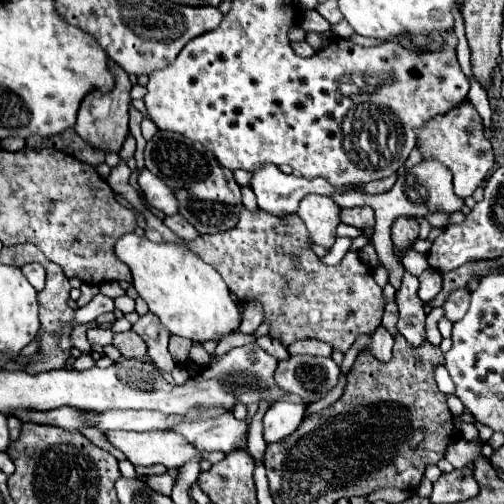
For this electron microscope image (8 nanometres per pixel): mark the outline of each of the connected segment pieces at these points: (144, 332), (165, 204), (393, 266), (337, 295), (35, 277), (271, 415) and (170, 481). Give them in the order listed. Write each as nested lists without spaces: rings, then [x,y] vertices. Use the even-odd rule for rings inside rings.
[[[152,312],[140,316],[140,320],[132,326],[132,330],[144,338],[144,342],[148,346],[148,356],[152,358],[152,362],[162,372],[168,374],[168,372],[172,372],[176,368],[176,362],[172,360],[172,356],[168,352],[170,332],[166,328],[162,328],[160,320]]]
[[[143,168],[139,174],[138,184],[146,196],[146,202],[150,208],[156,208],[166,216],[178,212],[178,202],[176,202],[172,190],[166,186],[164,180]]]
[[[422,160],[420,164],[412,166],[408,172],[398,176],[396,184],[392,190],[384,194],[362,194],[362,192],[346,192],[346,194],[334,194],[334,202],[338,202],[342,208],[354,208],[354,206],[370,206],[376,212],[376,226],[374,226],[374,236],[372,244],[378,252],[380,262],[390,270],[390,284],[398,290],[401,286],[405,268],[393,250],[393,242],[390,240],[390,226],[398,216],[426,216],[430,212],[446,212],[452,214],[464,206],[464,200],[458,198],[452,192],[452,174],[448,166],[442,166],[442,162],[434,160]]]
[[[260,208],[254,212],[242,210],[240,220],[234,228],[218,234],[198,236],[196,240],[186,244],[190,244],[204,262],[214,266],[222,274],[224,282],[238,296],[240,302],[256,300],[262,304],[264,322],[270,326],[268,336],[278,340],[286,348],[298,340],[316,338],[328,342],[334,350],[340,350],[344,354],[358,334],[372,334],[382,322],[386,298],[382,294],[382,288],[374,282],[370,266],[366,266],[360,260],[360,254],[354,250],[348,250],[338,266],[324,264],[314,254],[308,230],[298,214],[286,214],[286,218],[278,218],[274,214],[266,214]]]
[[[26,264],[26,266],[22,268],[22,272],[24,272],[24,276],[28,278],[28,282],[30,282],[36,290],[42,290],[42,288],[44,288],[46,272],[44,272],[44,268],[42,268],[40,264]]]
[[[276,402],[264,416],[264,440],[278,442],[290,436],[304,418],[306,406],[296,402]]]
[[[172,474],[148,476],[146,484],[148,484],[152,490],[156,490],[156,492],[160,492],[160,494],[170,496],[170,494],[172,494],[172,488],[174,488],[174,484],[176,484],[176,476],[172,476]]]

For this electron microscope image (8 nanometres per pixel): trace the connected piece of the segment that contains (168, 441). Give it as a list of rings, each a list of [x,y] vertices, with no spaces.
[[[112,430],[106,434],[106,438],[126,454],[126,458],[134,464],[134,466],[152,466],[152,464],[164,464],[166,468],[180,468],[186,462],[198,458],[198,460],[208,460],[210,464],[216,464],[224,458],[224,452],[202,452],[198,450],[192,442],[186,442],[186,438],[182,438],[182,434],[178,432],[124,432],[124,430]]]

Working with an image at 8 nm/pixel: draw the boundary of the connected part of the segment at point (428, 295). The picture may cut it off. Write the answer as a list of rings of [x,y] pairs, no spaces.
[[[434,268],[424,270],[420,274],[420,290],[418,290],[420,300],[430,302],[440,290],[442,290],[442,276]]]

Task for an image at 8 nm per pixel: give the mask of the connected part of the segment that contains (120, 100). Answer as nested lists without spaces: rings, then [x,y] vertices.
[[[110,60],[110,72],[114,74],[114,86],[112,90],[104,92],[104,90],[94,90],[90,92],[82,104],[80,104],[80,112],[78,112],[78,120],[74,130],[92,146],[100,148],[100,150],[114,150],[118,152],[122,148],[122,142],[128,134],[128,110],[130,110],[130,90],[132,90],[132,82],[130,76],[118,68],[112,60]]]

